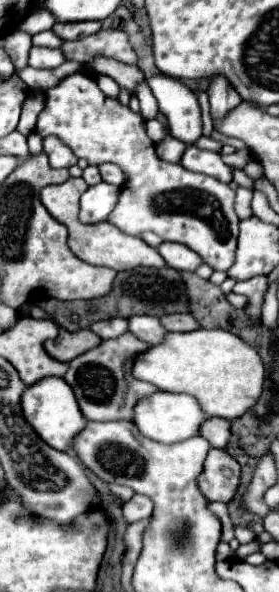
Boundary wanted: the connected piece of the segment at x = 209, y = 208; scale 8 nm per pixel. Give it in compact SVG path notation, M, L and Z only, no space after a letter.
M71 74L63 78L55 88L45 92L45 108L39 114L37 120L37 134L45 136L57 136L61 142L67 142L67 146L73 150L77 158L85 158L89 164L103 164L113 162L117 164L125 174L125 184L121 186L119 202L109 214L109 222L115 224L125 234L139 236L143 232L155 232L159 238L167 236L167 242L179 242L195 250L205 264L209 264L213 270L229 270L229 266L235 260L235 248L237 248L237 234L239 234L239 218L235 214L235 192L229 188L229 184L223 184L211 176L189 172L181 168L179 164L169 164L157 158L155 144L145 134L145 118L141 112L131 112L129 106L123 106L119 100L105 96L95 78L87 74Z

